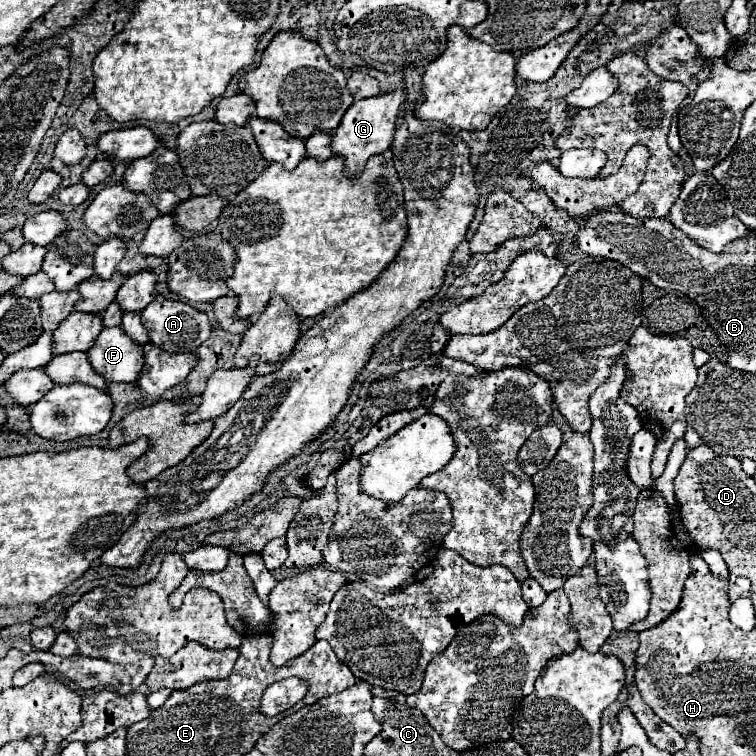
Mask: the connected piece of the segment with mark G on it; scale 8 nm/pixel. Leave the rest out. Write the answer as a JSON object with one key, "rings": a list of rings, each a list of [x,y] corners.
{"rings":[[[397,89],[393,93],[355,101],[345,111],[339,127],[331,135],[331,149],[335,155],[345,157],[345,175],[347,177],[357,177],[363,171],[363,167],[371,155],[377,155],[377,153],[383,153],[385,149],[389,149],[389,145],[393,141],[393,133],[395,133],[395,119],[399,115],[399,105],[405,99],[407,99],[405,91]]]}

